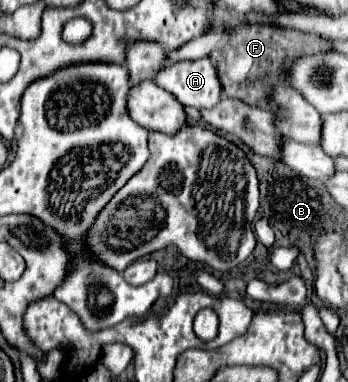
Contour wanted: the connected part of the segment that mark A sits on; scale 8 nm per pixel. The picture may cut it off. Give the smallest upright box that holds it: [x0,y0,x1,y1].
[158,57,220,109]

